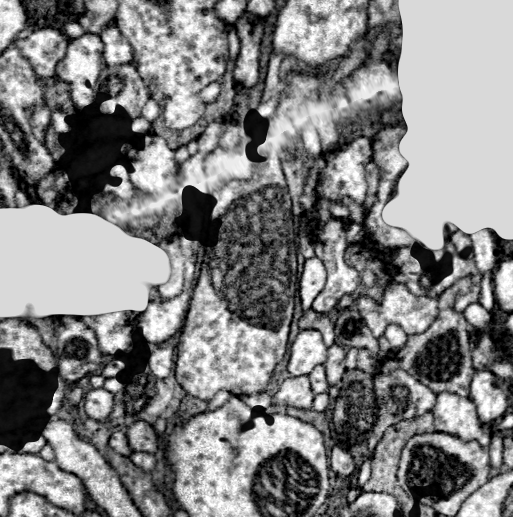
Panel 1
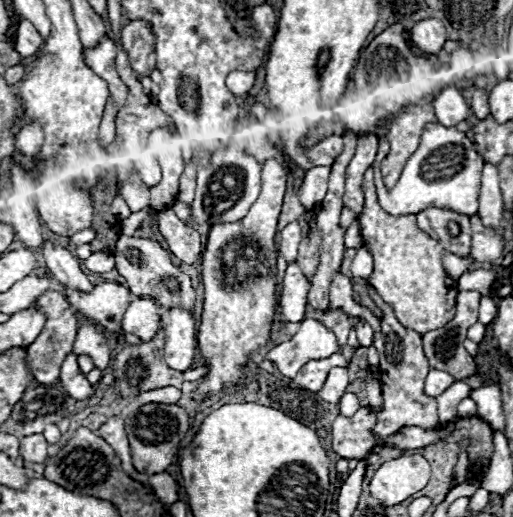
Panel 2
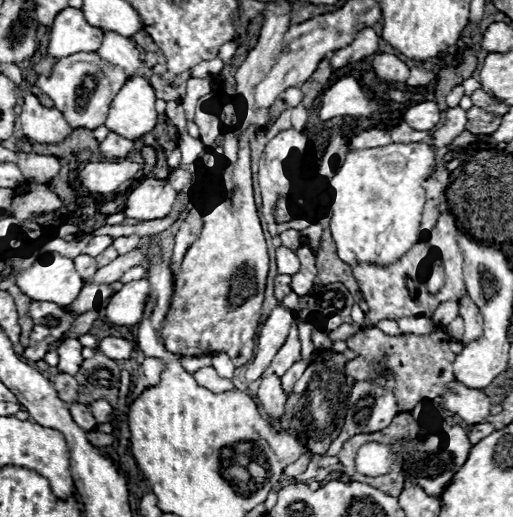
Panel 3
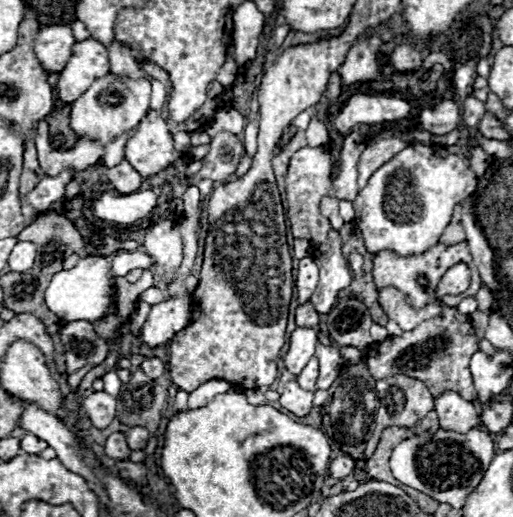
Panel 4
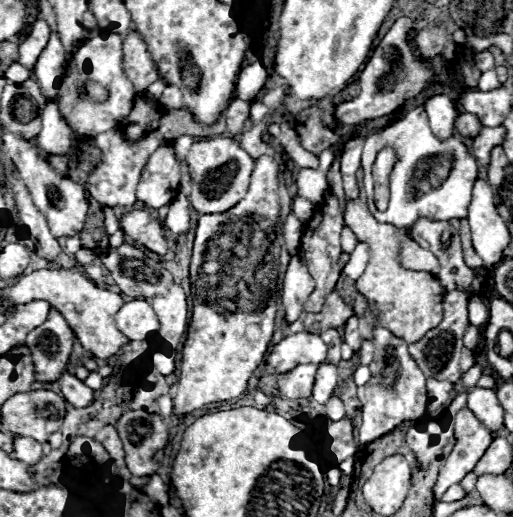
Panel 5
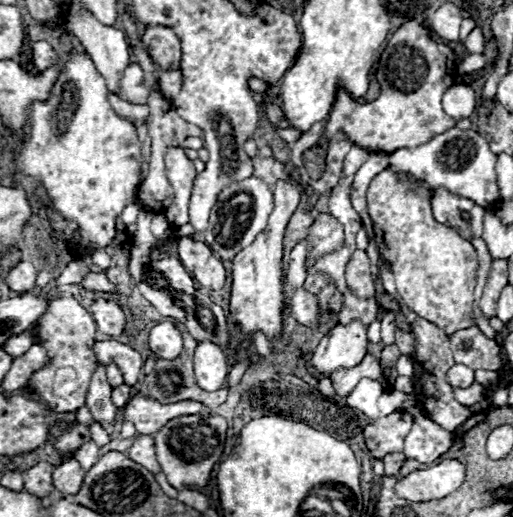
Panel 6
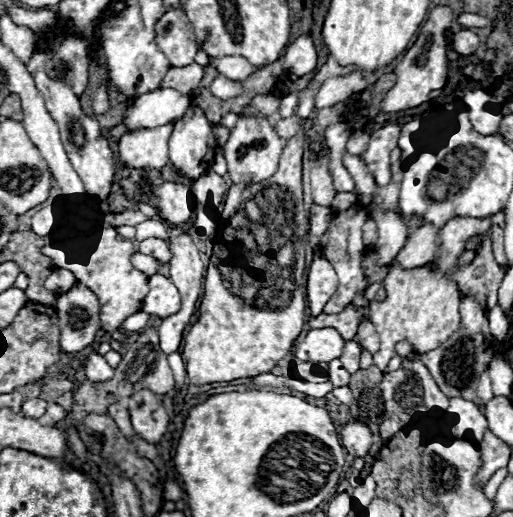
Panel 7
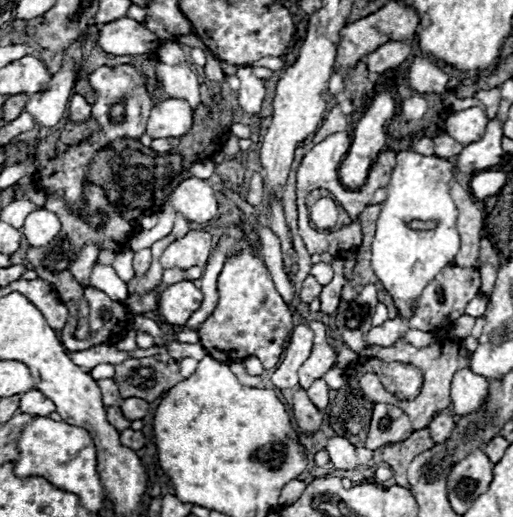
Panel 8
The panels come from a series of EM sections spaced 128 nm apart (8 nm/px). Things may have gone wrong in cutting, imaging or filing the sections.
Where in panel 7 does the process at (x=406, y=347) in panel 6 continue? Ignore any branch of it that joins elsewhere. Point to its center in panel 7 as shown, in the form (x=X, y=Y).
(x=346, y=324)

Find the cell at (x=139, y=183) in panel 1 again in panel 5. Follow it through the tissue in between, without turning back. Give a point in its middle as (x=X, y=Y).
(x=160, y=182)

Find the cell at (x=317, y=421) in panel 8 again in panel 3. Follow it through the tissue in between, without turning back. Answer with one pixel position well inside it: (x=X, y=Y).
(x=270, y=390)

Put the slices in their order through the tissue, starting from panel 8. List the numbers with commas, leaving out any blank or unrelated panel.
8, 3, 4, 1, 7, 5, 2, 6

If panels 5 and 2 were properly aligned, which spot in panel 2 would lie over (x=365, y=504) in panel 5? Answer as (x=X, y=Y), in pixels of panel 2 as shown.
(x=373, y=502)

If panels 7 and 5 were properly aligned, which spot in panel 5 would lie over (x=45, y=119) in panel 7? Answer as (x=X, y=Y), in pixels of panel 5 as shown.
(x=8, y=157)

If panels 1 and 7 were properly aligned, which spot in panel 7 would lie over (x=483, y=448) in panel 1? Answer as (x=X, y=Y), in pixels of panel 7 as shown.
(x=497, y=470)

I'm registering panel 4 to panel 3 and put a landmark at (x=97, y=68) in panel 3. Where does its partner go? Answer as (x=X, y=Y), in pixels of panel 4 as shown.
(x=112, y=100)

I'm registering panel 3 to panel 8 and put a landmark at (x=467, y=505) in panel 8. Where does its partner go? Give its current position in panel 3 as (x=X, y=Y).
(x=448, y=486)

